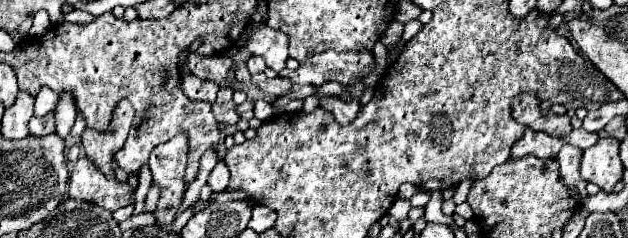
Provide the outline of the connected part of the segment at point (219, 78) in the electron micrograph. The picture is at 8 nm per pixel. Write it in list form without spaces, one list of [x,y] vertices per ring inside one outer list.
[[[194,52],[188,56],[188,66],[194,76],[222,84],[228,78],[228,72],[234,68],[234,60],[230,56],[198,56]]]

